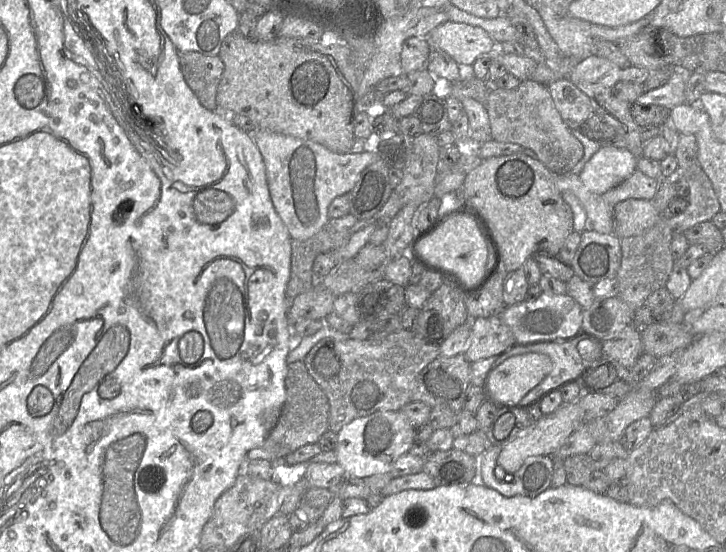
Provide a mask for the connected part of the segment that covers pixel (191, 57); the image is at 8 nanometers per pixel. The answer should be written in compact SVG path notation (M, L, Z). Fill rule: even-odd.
M198 52L179 53L180 68L185 82L202 106L211 111L217 108L217 90L224 71L224 63L216 56Z

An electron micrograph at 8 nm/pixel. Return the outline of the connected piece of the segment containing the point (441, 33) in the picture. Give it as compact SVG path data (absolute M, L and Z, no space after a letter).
M453 21L438 25L427 39L431 48L442 50L463 68L471 68L480 56L491 56L498 45L481 27Z

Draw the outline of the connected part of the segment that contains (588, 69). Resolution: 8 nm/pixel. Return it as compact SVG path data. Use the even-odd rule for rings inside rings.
M594 54L575 63L569 80L575 85L579 82L589 82L613 89L621 81L622 70L610 60Z

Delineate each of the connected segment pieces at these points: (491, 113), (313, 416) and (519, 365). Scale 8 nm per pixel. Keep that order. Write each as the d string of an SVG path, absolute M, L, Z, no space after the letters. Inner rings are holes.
M524 80L512 90L492 85L484 106L493 140L518 144L532 150L537 159L554 174L570 172L583 157L582 144L562 120L546 85L532 80Z
M303 361L288 365L285 378L286 401L280 417L261 446L247 453L247 460L267 460L269 462L285 457L307 444L318 443L320 437L329 429L329 401L322 388L308 373Z
M541 353L509 355L486 380L486 391L498 402L519 404L552 371L551 359Z

